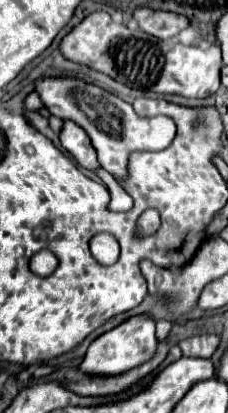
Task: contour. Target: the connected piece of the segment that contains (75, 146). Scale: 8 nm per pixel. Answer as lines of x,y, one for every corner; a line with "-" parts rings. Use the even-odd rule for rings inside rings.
63,122
59,138
61,138
63,148
67,148
83,168
87,170
99,168
95,148
91,146
91,140
87,132
81,130
81,126
77,126
75,122

